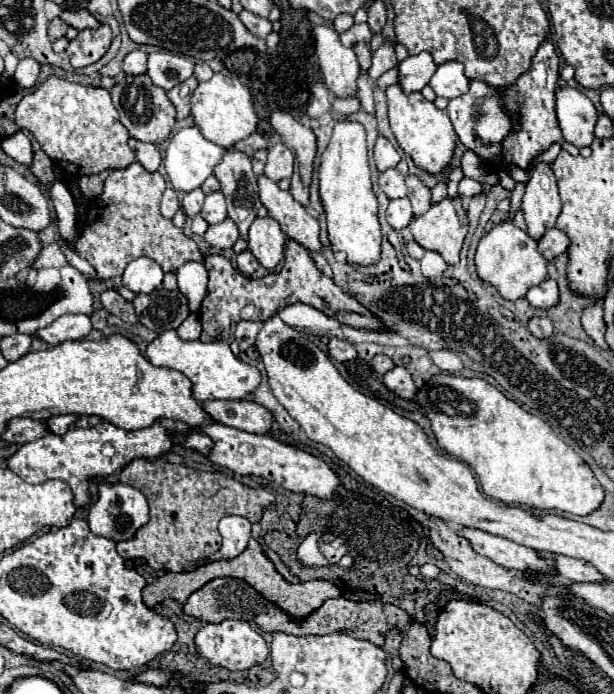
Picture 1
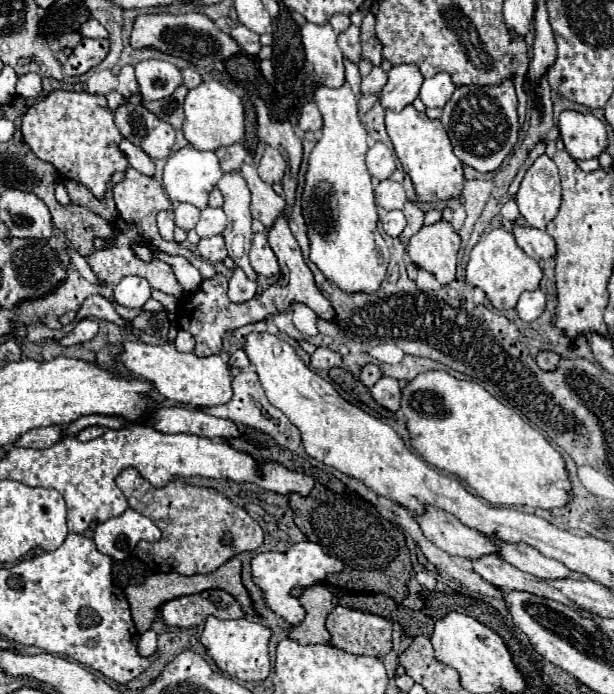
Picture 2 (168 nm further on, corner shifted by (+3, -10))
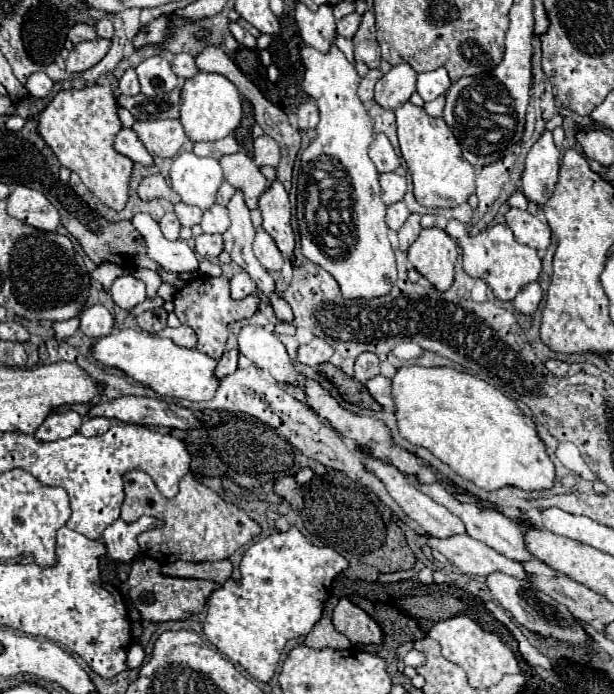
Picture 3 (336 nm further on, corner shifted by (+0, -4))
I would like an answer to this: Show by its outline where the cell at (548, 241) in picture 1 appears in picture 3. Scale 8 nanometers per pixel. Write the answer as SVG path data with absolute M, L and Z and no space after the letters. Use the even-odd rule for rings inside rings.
M509 208L505 214L505 224L513 230L517 242L545 250L551 244L551 230L545 222L541 222L537 216L531 216L527 210Z

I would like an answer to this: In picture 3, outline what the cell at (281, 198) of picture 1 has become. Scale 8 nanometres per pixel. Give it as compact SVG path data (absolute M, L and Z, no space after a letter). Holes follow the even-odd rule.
M235 152L235 154L221 156L219 162L223 166L225 180L233 188L237 188L237 190L243 192L245 206L249 210L257 208L257 200L263 194L263 190L267 190L269 182L259 172L259 168L255 166L255 162L245 152Z

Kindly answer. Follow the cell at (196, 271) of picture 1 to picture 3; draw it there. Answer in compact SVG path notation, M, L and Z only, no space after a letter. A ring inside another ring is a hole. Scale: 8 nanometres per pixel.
M135 214L131 222L137 228L137 232L143 234L147 244L147 256L153 262L157 262L159 268L173 274L181 272L191 272L193 276L199 274L199 260L185 240L181 238L175 242L167 240L159 230L159 224L149 214Z

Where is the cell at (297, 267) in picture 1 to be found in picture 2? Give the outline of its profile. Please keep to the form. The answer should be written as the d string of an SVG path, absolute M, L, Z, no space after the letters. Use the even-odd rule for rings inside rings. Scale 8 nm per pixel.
M280 216L276 220L276 224L268 230L268 242L270 248L274 250L280 270L282 270L282 278L272 284L270 288L266 288L262 294L256 294L252 300L242 302L242 304L234 304L228 300L228 278L224 274L216 274L214 278L208 278L202 282L200 290L194 292L188 300L184 300L186 308L184 312L188 312L186 318L186 330L196 338L196 348L194 354L196 356L210 356L210 354L220 354L222 350L222 338L226 332L236 330L240 326L252 324L252 322L260 322L266 320L272 314L280 314L284 312L292 302L302 302L306 306L310 306L318 318L322 320L334 320L336 312L332 308L332 304L328 304L328 298L316 288L314 276L310 272L310 268L306 266L306 262L302 260L302 252L300 246L296 242L296 238L292 236L288 222L284 216Z

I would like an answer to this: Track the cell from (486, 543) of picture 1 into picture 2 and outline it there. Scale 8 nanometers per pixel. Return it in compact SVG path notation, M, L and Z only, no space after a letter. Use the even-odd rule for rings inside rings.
M428 506L426 514L416 516L424 536L450 556L462 556L468 560L478 560L480 556L496 556L496 548L488 544L488 538L478 530L464 526L452 514Z

